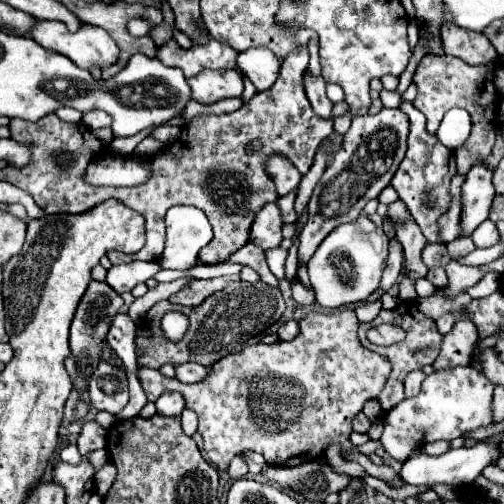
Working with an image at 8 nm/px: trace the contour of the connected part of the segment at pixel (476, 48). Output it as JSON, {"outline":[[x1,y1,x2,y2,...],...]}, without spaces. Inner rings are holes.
{"outline":[[441,22,441,38,443,38,445,54,455,56,467,62,469,66,487,64,497,58,497,52,485,34]]}

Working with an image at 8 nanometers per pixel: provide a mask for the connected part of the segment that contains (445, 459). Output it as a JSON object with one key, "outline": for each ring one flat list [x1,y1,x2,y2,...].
{"outline":[[477,442,471,448,457,448,457,450,447,450,441,456,427,456,427,454,413,454,405,464,403,464,403,480,413,486,433,486,433,484,473,484,477,476,481,476,483,468,491,466,495,460,503,456,501,446,497,442]]}

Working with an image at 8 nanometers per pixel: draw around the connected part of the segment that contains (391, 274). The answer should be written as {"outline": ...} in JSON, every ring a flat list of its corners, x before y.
{"outline":[[391,240,389,242,387,266,385,266,385,272,383,272,383,278,381,278,381,286,379,288,387,292,393,284,397,284,401,270,403,270,403,248,399,246,397,240]]}

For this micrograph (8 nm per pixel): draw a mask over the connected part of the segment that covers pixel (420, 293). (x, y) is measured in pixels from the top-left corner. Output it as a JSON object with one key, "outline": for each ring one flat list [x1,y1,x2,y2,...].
{"outline":[[421,278,421,280,415,282,415,292,417,292,417,298,427,298,427,296,431,296,435,292,435,286,429,280]]}

